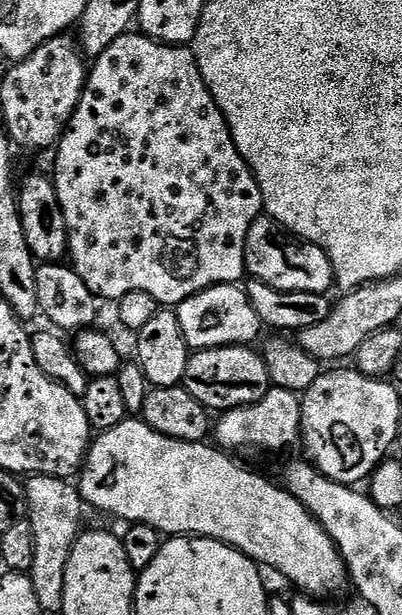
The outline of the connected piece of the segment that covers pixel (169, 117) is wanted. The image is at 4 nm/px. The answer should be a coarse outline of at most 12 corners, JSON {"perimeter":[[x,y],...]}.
{"perimeter":[[183,45],[91,62],[71,268],[164,307],[246,277],[262,191]]}

